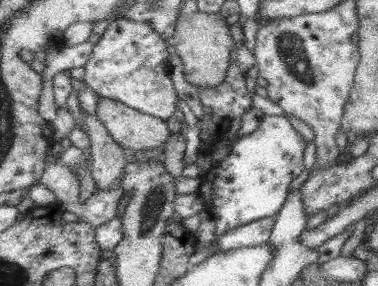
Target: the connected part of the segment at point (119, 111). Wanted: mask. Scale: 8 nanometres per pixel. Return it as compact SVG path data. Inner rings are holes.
M103 97L96 115L123 148L154 149L163 147L172 137L166 121L115 99Z

